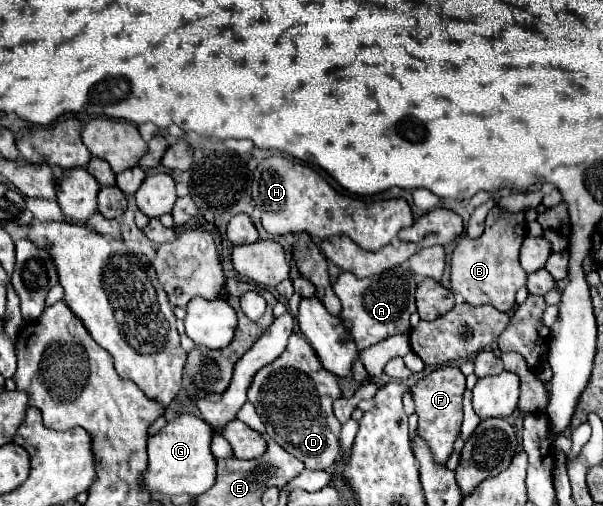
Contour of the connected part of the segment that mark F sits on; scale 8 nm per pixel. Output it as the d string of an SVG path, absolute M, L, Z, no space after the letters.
M443 366L433 370L431 374L427 374L425 378L419 378L413 386L411 386L411 394L415 398L415 412L419 414L419 432L421 436L427 440L435 462L445 464L449 454L453 452L453 442L459 436L459 428L461 428L461 420L463 420L463 408L461 408L461 400L463 400L463 392L465 392L465 376L461 374L461 370L457 366Z

